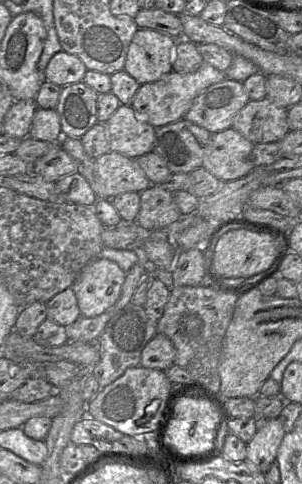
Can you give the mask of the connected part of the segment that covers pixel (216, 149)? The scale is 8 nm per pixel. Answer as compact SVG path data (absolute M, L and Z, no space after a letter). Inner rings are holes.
M233 128L212 133L202 167L221 182L244 177L255 168L251 161L254 145Z

